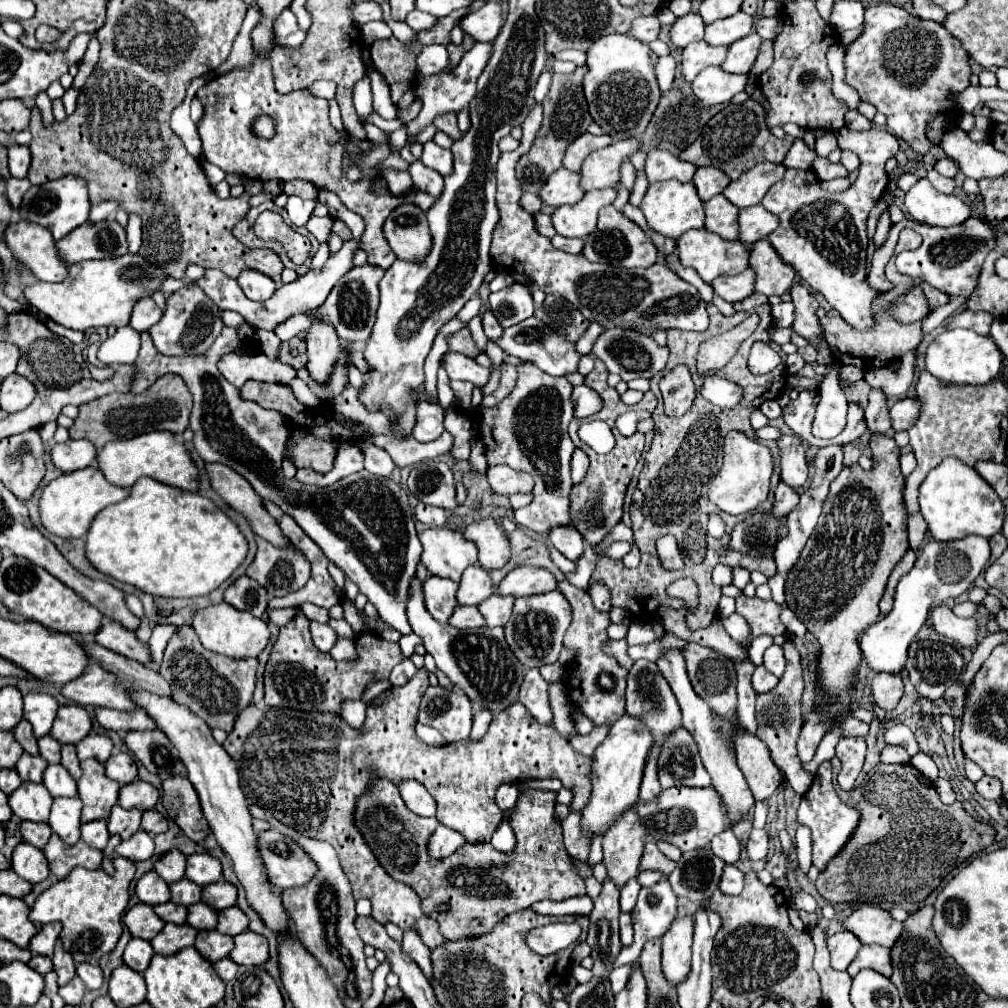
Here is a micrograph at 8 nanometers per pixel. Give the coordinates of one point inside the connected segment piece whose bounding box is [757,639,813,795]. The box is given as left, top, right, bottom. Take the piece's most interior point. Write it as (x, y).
(778, 713)

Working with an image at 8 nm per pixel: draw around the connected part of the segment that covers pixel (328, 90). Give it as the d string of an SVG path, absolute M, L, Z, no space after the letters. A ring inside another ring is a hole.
M315 81L307 87L307 91L313 93L315 97L323 97L323 99L333 99L336 94L333 81Z

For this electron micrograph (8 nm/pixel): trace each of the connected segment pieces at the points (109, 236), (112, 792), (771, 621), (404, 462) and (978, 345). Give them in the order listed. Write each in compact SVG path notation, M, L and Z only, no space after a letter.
M103 219L97 223L87 221L85 225L73 229L69 237L59 239L57 247L59 255L67 263L119 257L129 249L125 229L115 219Z
M85 759L81 761L81 769L83 769L83 775L77 781L77 791L83 801L81 823L107 819L111 813L111 807L117 803L121 785L105 775L105 767L99 761Z
M743 593L735 601L737 601L737 613L743 615L751 625L753 637L761 633L769 633L769 635L785 633L785 625L779 619L779 613L781 613L779 603L763 601L759 597L747 597Z
M447 431L441 435L441 439L433 443L419 443L413 437L397 437L397 435L377 435L373 436L372 440L376 446L389 453L397 467L407 467L421 463L425 459L435 459L443 453L449 453L449 449L453 447L453 435Z
M951 329L933 339L933 343L927 347L925 355L925 369L933 373L937 379L945 383L959 383L959 385L979 385L989 383L997 377L999 369L1003 365L1003 355L993 341L991 335L977 335L969 329Z

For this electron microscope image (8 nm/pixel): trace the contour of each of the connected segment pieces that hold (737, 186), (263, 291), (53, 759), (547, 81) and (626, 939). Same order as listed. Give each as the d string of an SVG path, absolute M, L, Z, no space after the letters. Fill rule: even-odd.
M761 163L761 165L755 165L753 169L745 171L739 179L731 181L727 185L727 189L723 191L723 195L733 205L737 205L739 209L749 207L749 203L759 205L761 199L765 197L765 193L777 181L783 179L783 173L785 173L785 167L783 165L777 165L777 163ZM743 203L747 203L747 205L743 205Z
M255 269L241 271L237 283L241 285L241 289L251 301L267 301L277 289L277 283L271 277L265 277L263 273L257 273Z
M45 735L39 739L39 755L47 761L47 763L59 763L61 761L61 745L51 737Z
M547 67L547 69L541 73L539 81L537 81L537 87L535 87L535 99L537 99L539 103L545 99L547 91L549 91L549 85L551 85L551 75L553 75L553 71Z
M621 913L621 943L631 945L633 941L632 917L629 913Z

